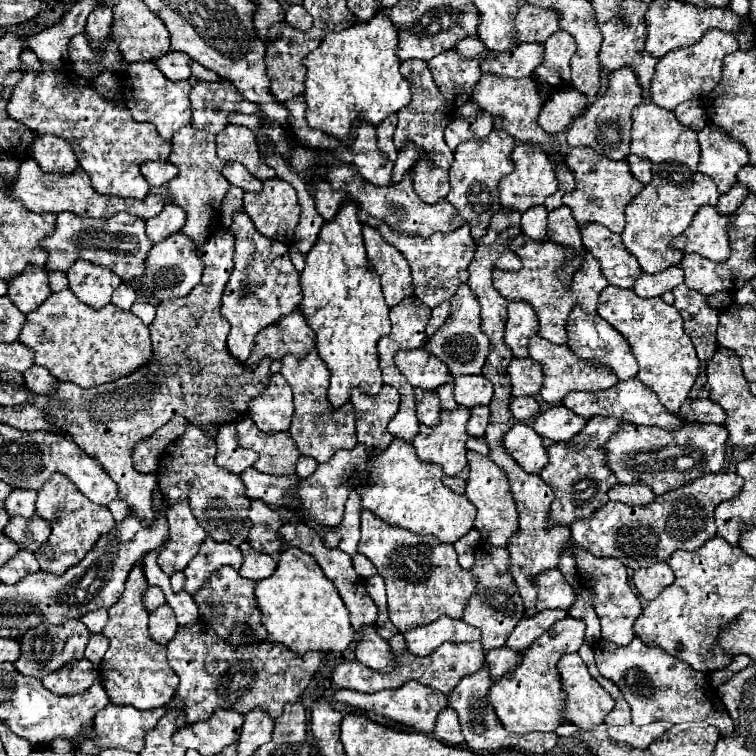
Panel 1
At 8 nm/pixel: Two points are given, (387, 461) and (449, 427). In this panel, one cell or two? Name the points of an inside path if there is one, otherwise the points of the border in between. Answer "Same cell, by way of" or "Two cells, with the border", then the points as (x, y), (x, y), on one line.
Two cells, with the border (411, 442), (420, 460), (425, 460), (426, 462), (439, 464), (443, 468), (445, 475)

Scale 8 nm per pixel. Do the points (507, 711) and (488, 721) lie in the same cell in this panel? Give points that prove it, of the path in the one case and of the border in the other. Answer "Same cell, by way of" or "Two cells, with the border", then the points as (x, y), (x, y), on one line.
Two cells, with the border (493, 681), (488, 694), (489, 703), (494, 707), (507, 733), (515, 735), (556, 733)

